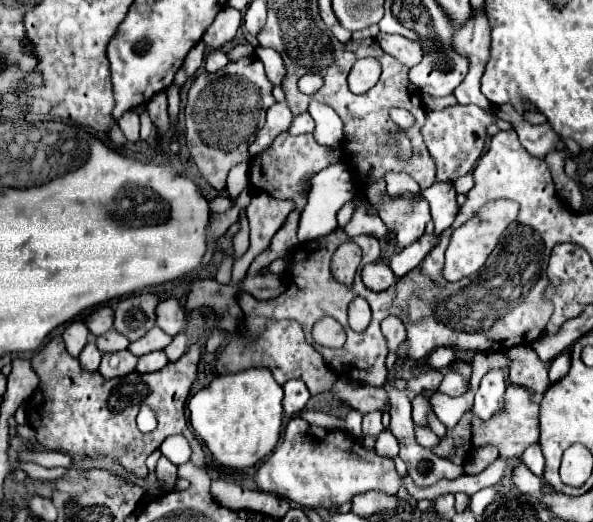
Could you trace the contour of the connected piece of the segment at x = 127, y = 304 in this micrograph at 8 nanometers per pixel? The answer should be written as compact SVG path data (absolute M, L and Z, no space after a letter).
M133 294L119 300L115 308L113 328L125 334L131 342L139 340L155 326L157 304L159 304L159 298L155 294Z

